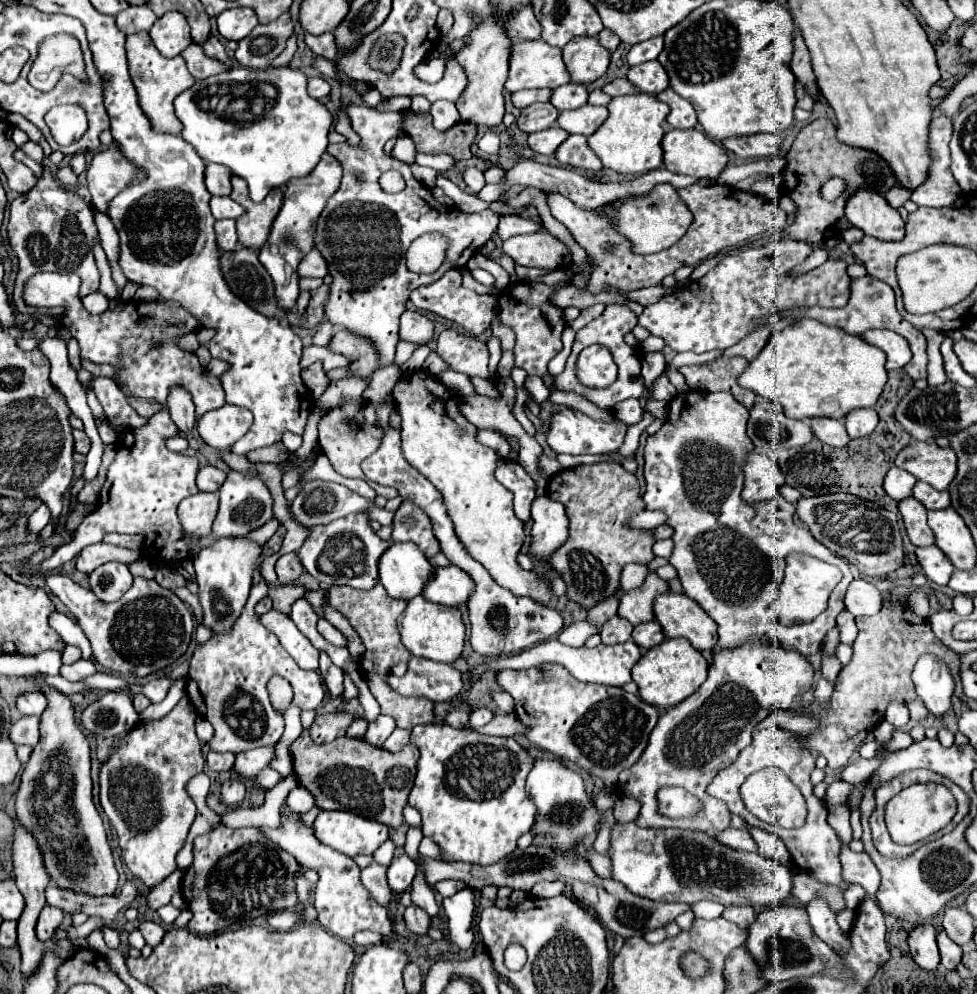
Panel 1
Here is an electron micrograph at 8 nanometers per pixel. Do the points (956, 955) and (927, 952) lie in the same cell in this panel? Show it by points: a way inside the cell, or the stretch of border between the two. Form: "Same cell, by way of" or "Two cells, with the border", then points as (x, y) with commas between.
Two cells, with the border (937, 934), (937, 947), (939, 948), (940, 968)

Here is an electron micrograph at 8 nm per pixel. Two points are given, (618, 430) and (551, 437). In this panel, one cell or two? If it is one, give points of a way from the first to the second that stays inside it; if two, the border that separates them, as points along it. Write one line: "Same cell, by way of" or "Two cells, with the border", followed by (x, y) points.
Same cell, by way of (564, 444)

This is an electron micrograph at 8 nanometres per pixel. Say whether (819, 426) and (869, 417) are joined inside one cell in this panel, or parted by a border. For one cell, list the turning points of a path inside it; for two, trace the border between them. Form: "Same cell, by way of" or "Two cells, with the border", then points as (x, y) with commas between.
Two cells, with the border (843, 419), (844, 424), (846, 425), (848, 436), (851, 439)

